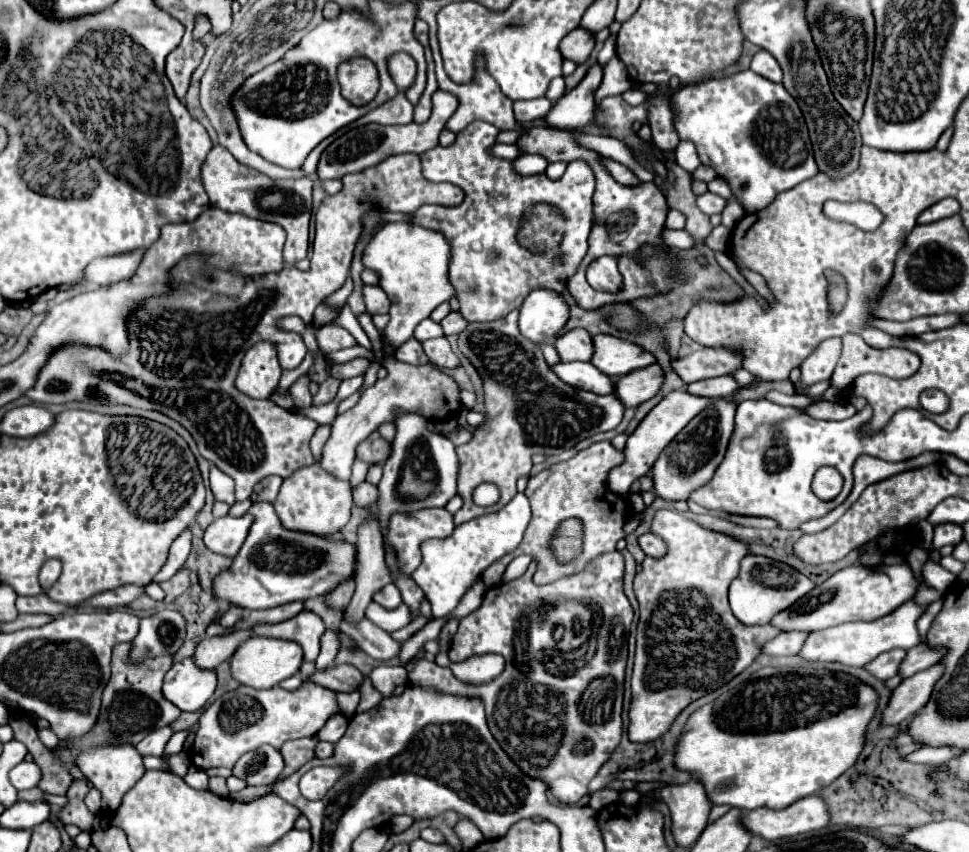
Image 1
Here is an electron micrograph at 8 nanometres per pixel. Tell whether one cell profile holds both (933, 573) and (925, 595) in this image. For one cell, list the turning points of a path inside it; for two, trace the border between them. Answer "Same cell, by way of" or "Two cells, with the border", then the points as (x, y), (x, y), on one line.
Two cells, with the border (922, 582), (926, 585), (932, 586), (934, 589), (937, 589), (939, 590), (939, 592), (945, 594)

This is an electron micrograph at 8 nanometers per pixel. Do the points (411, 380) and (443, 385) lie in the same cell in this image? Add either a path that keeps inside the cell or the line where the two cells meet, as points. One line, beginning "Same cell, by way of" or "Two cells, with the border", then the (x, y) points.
Same cell, by way of (427, 391)

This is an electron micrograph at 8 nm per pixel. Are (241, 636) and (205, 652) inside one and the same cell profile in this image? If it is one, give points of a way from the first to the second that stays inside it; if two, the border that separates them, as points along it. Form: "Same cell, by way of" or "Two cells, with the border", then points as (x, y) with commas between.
Same cell, by way of (223, 647)

